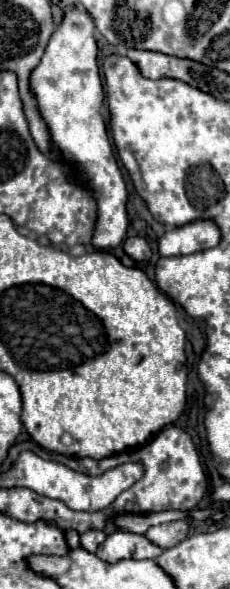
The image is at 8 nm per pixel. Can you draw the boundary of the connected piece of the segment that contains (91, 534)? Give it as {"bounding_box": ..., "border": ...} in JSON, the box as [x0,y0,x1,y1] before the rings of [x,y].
{"bounding_box":[80,529,106,553],"border":[[[92,529],[92,531],[86,531],[86,533],[80,537],[80,543],[82,543],[82,547],[84,547],[86,551],[94,553],[96,547],[98,547],[104,539],[106,539],[106,533],[104,533],[104,531],[100,531],[100,529]]]}

